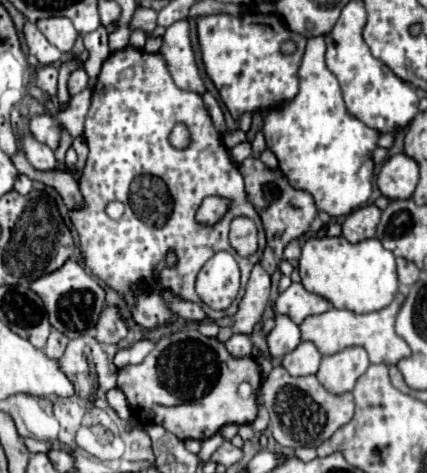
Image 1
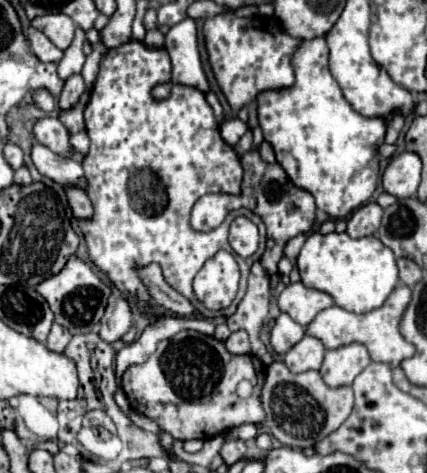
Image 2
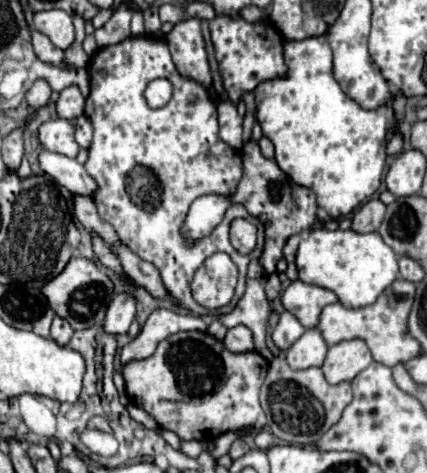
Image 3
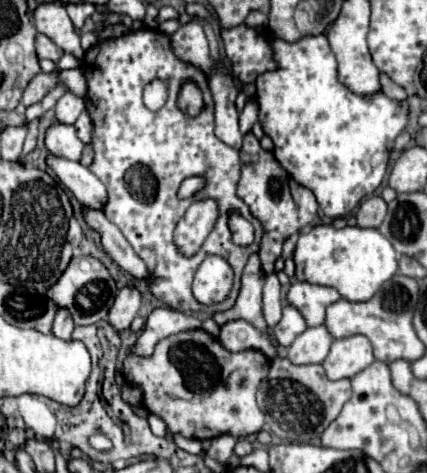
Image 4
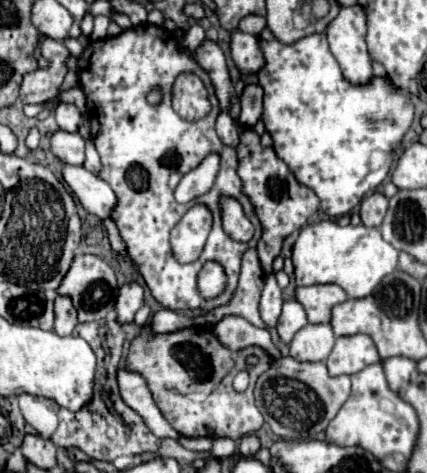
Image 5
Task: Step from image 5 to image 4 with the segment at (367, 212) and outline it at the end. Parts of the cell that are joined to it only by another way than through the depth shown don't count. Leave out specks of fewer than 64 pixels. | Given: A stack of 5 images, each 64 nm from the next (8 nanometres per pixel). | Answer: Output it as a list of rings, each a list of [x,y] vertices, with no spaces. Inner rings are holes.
[[[370,196],[360,204],[356,214],[360,228],[378,228],[386,216],[386,202],[380,196]]]

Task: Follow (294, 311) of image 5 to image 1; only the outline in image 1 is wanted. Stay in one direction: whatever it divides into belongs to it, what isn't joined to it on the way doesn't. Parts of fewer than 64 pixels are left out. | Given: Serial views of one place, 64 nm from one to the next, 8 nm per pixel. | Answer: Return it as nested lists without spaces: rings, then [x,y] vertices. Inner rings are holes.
[[[284,314],[276,316],[276,326],[268,334],[268,348],[272,358],[282,358],[300,344],[300,328]]]

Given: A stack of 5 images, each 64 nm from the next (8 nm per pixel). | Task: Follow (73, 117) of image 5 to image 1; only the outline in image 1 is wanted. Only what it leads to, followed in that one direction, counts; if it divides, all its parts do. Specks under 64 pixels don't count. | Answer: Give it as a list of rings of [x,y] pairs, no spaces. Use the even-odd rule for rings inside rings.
[[[80,68],[80,70],[72,72],[72,74],[70,74],[70,78],[68,78],[68,92],[70,92],[70,96],[74,96],[74,94],[82,92],[82,90],[86,88],[86,84],[88,84],[88,76],[86,76],[84,68]]]

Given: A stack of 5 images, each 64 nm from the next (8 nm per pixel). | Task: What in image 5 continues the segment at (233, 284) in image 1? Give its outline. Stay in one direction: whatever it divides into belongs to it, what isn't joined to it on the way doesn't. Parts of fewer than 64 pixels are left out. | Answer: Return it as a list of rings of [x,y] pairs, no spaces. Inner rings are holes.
[[[208,262],[198,278],[198,290],[204,298],[214,298],[218,296],[226,286],[226,274],[222,270],[220,264],[216,262]]]

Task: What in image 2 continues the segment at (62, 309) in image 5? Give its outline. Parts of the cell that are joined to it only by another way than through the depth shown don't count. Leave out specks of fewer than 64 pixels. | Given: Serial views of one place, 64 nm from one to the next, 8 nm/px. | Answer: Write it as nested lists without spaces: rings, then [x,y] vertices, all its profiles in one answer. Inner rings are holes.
[[[52,324],[52,330],[50,330],[50,336],[48,336],[48,348],[54,350],[54,352],[64,352],[66,344],[70,342],[72,334],[66,330],[66,328],[60,328],[60,324]]]

